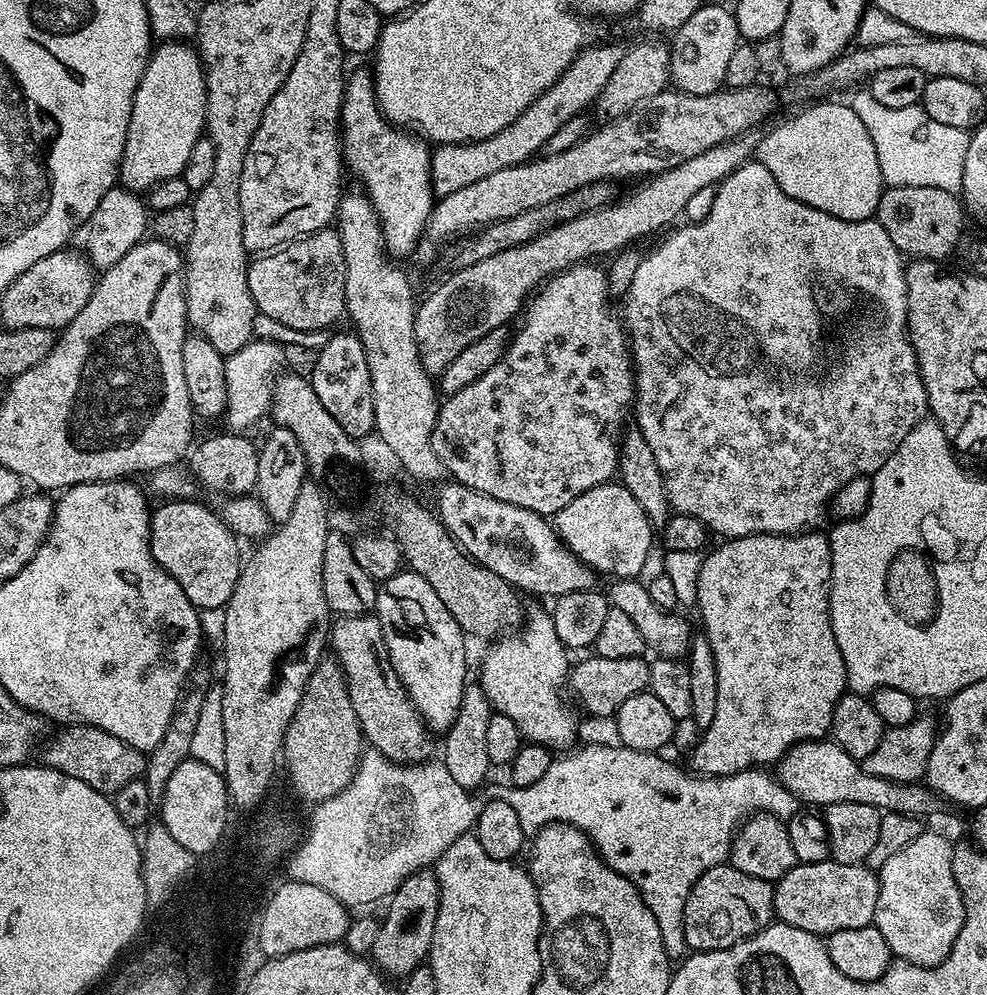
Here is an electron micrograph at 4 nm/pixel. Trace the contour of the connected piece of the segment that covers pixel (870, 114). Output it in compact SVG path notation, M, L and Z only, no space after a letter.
M856 90L850 99L850 107L858 118L862 118L862 126L870 134L870 142L874 142L874 154L878 154L878 166L885 185L898 186L934 186L938 190L959 193L962 189L962 170L968 149L969 133L963 128L945 126L943 122L934 122L923 107L906 106L905 108L887 108L878 102L866 90Z

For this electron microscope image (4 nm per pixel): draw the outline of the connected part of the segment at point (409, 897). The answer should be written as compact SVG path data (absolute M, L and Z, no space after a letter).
M432 870L410 874L402 882L402 886L398 886L398 890L392 893L387 901L388 909L380 920L378 938L374 938L374 946L370 953L372 963L381 973L389 977L403 978L427 961L434 938L434 922L439 901L440 887L436 881L436 873Z

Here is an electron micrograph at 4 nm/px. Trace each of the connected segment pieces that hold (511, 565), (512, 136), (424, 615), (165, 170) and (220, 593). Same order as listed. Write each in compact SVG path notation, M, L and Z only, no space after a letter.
M447 483L439 485L441 488L436 496L435 515L445 530L456 539L456 545L475 564L480 564L486 570L498 574L498 578L502 578L524 594L533 592L536 596L555 598L562 594L588 590L595 585L592 583L598 580L597 573L585 568L583 562L560 543L560 537L556 535L553 525L545 517L532 510L522 510L522 506L510 506L510 502L498 502L498 498L490 498L478 490L466 487L465 484Z
M606 44L602 48L585 47L572 59L570 67L541 96L530 102L530 106L522 110L508 126L498 130L498 134L485 140L475 140L473 144L441 144L433 147L430 152L433 197L454 194L454 190L462 190L462 186L470 186L470 182L478 182L478 178L486 178L486 174L494 174L494 170L523 164L539 153L546 138L551 138L558 126L581 115L587 104L595 105L599 101L600 91L610 80L610 74L614 74L618 62L622 62L625 51L625 45L620 44Z
M402 570L394 574L377 587L374 614L382 626L392 668L398 674L404 689L408 691L408 699L418 710L420 719L433 733L447 732L458 714L464 686L469 679L468 656L464 653L466 634L460 629L458 622L454 622L450 610L442 606L442 598L438 598L434 590L430 590L430 582L426 582L426 578L411 570Z
M188 42L157 43L134 94L119 183L129 192L144 194L164 179L179 177L190 150L194 150L194 142L205 135L205 110L206 82L199 51Z
M169 499L160 509L151 513L152 525L150 526L150 542L154 558L182 586L182 594L190 598L190 602L198 610L204 608L223 609L228 603L228 599L234 594L234 586L240 577L242 567L242 555L238 545L238 537L220 521L219 515L212 512L204 504L199 504L199 499L178 500Z

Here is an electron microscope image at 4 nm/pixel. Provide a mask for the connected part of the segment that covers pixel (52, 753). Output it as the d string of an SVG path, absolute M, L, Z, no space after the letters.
M72 724L59 731L56 740L44 748L43 767L78 778L78 782L86 782L86 786L105 794L118 792L127 783L134 783L145 775L145 753L122 742L122 738L114 738L114 734L106 734L106 730L89 724Z

